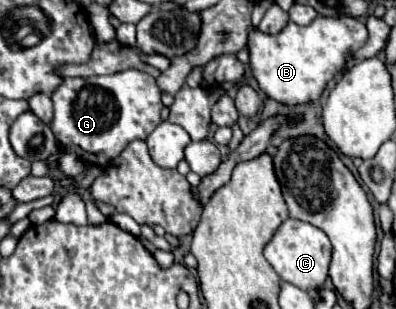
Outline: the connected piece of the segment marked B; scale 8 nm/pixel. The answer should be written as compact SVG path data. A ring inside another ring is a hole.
M317 16L309 26L289 22L279 34L263 34L257 28L249 30L249 68L259 82L259 88L273 100L285 106L315 102L321 98L327 84L345 68L345 60L367 42L367 28L353 16L329 18Z

